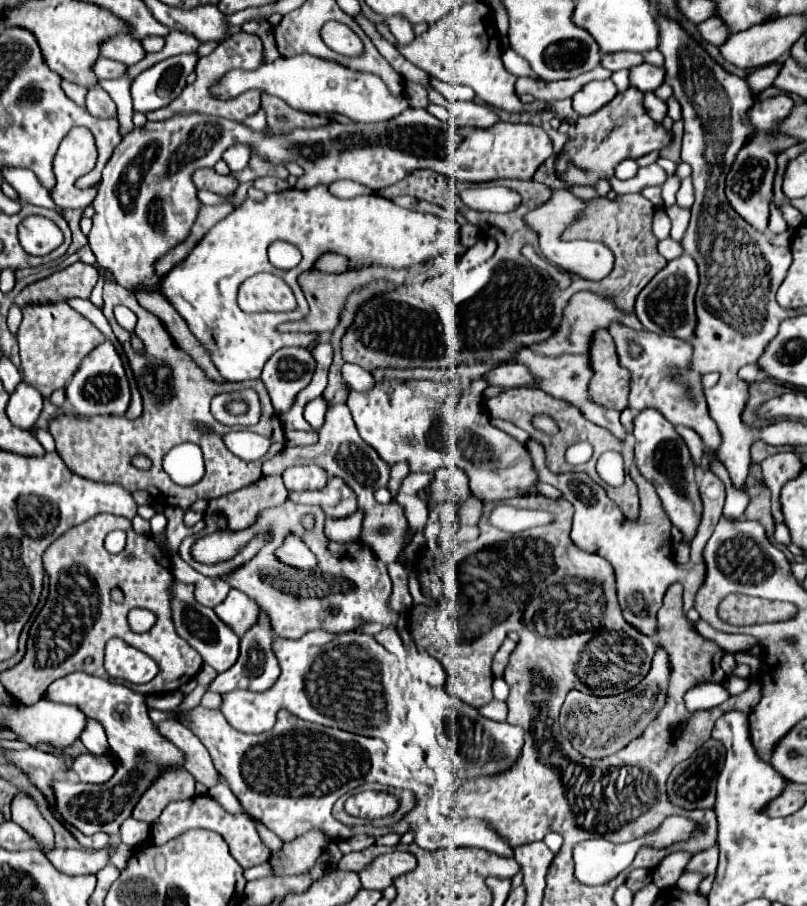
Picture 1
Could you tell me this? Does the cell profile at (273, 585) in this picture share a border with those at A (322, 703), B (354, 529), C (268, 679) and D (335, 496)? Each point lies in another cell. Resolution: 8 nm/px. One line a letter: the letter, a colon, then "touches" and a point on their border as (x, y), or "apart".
A: touches (315, 629)
B: touches (334, 539)
C: touches (268, 620)
D: touches (309, 504)

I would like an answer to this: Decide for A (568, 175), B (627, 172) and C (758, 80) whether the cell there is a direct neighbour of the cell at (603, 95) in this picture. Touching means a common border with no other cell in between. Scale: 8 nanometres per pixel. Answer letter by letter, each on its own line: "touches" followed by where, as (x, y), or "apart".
A: touches (600, 107)
B: apart
C: apart

